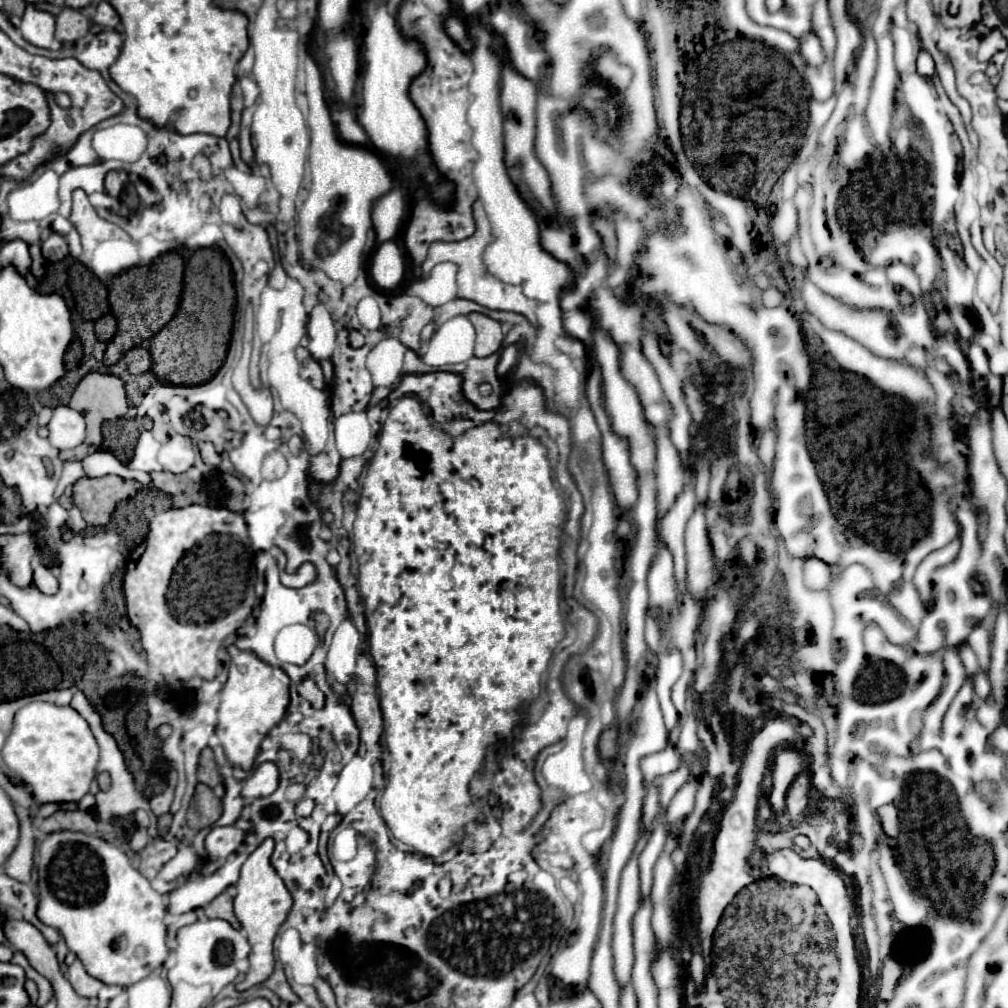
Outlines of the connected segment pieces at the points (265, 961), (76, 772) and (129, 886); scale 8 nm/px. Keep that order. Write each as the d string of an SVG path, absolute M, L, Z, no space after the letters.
M269 837L265 839L251 855L249 859L243 863L241 867L241 875L239 875L239 881L237 881L237 895L233 899L235 903L235 915L239 919L239 923L243 925L243 929L247 931L247 937L249 937L249 945L251 945L251 955L249 955L249 963L251 963L251 969L245 977L243 983L235 985L235 989L241 993L241 991L247 991L249 987L253 985L259 985L263 983L265 979L271 977L273 973L273 939L279 931L279 927L283 925L283 921L287 919L287 913L293 905L293 899L291 899L291 893L287 891L283 879L279 877L279 873L275 871L275 867L271 865L271 855L273 855L273 847L275 847L275 841Z
M31 701L15 715L15 725L3 747L3 759L31 789L31 799L37 805L77 803L89 793L89 785L95 779L99 747L87 721L75 709Z
M81 831L47 833L39 843L37 865L37 919L57 929L67 949L77 955L85 971L105 985L133 985L153 973L167 959L167 929L163 925L165 903L149 881L131 865L127 853L97 837Z

